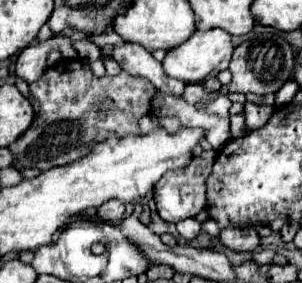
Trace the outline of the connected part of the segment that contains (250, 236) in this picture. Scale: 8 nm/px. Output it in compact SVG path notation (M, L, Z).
M228 226L220 232L220 238L222 238L224 246L228 246L232 250L238 250L238 252L252 252L260 244L258 232L252 226L246 226L246 228Z

